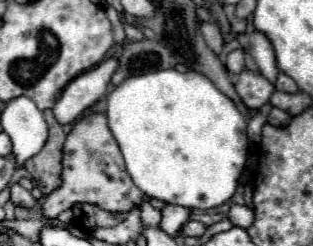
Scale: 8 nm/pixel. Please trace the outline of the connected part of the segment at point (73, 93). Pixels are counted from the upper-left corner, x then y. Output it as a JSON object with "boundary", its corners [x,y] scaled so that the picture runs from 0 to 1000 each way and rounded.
{"boundary":[[[339,240],[313,272],[249,305],[211,362],[198,370],[192,402],[173,427],[173,476],[192,508],[230,500],[262,451],[275,451],[288,427],[300,427],[332,378],[351,337],[351,313],[364,280],[377,272],[371,240]]]}

